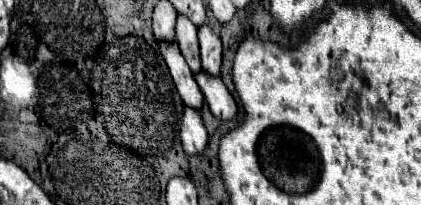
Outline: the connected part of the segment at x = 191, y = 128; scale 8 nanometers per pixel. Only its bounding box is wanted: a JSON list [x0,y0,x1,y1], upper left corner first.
[181,107,209,157]

